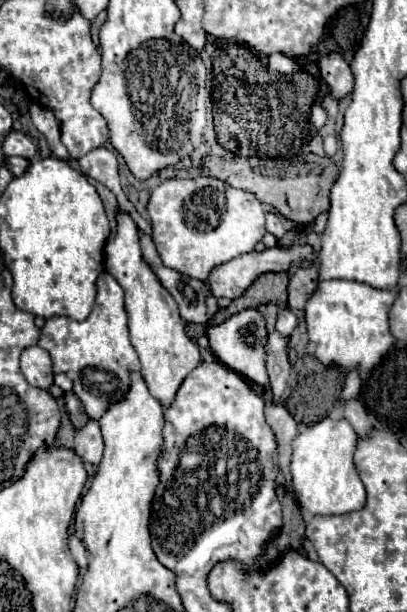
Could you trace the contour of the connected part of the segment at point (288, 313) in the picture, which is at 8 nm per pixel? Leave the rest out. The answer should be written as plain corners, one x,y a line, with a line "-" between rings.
284,308
284,310
278,312
278,322
276,322
276,330
278,330
278,332
290,336
296,324
298,324
298,316
296,316
296,312
292,312
290,308

